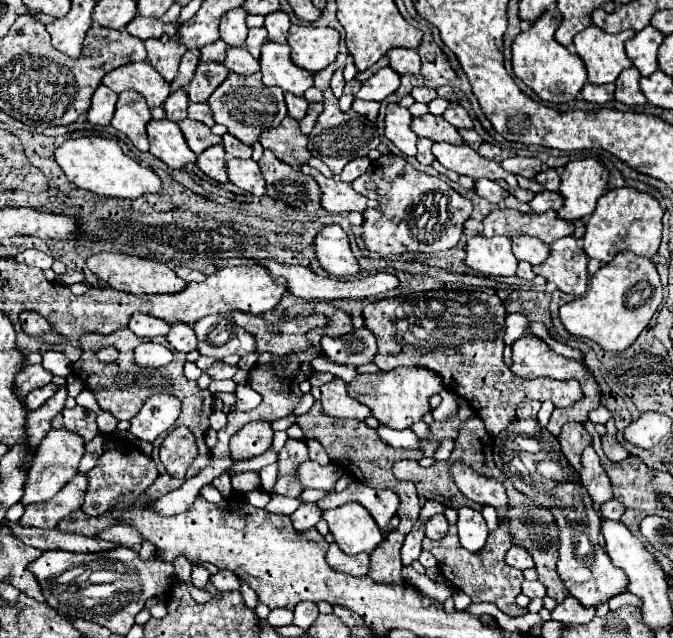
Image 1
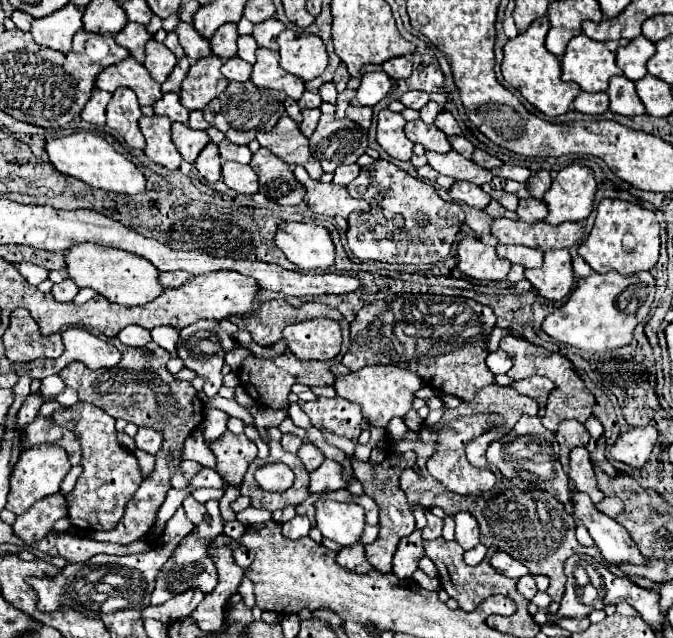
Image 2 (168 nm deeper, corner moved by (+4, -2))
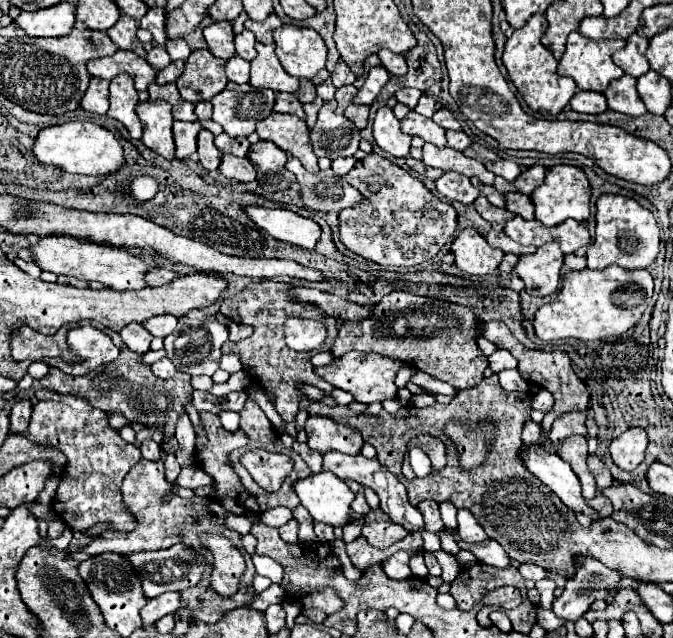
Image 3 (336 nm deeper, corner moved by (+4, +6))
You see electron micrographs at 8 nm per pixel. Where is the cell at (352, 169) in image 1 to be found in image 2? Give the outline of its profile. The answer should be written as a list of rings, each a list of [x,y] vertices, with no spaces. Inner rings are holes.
[[[351,164],[351,166],[339,166],[335,170],[335,178],[333,182],[339,184],[339,186],[347,186],[351,180],[355,180],[359,176],[359,164]]]

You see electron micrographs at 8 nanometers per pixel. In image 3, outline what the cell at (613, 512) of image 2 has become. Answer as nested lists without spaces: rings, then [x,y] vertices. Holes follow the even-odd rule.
[[[597,494],[595,498],[591,498],[589,502],[587,502],[601,518],[607,518],[607,516],[611,516],[611,512],[613,512],[613,508],[611,508],[611,502],[603,496],[603,494]]]

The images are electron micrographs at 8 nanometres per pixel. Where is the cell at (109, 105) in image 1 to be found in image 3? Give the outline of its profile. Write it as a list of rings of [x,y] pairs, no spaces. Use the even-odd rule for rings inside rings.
[[[91,78],[85,96],[81,98],[81,108],[93,114],[107,114],[109,108],[109,82],[103,78]]]

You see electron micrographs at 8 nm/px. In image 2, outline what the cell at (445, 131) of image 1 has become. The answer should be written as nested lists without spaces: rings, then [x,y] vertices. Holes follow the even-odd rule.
[[[421,118],[407,122],[405,134],[411,142],[423,144],[425,150],[433,150],[433,152],[441,152],[441,154],[451,150],[451,142],[449,142],[447,134],[441,132],[439,128],[435,128],[435,124],[425,124]]]

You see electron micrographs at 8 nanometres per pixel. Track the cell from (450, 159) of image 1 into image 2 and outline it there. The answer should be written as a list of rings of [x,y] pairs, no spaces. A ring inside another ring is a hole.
[[[451,150],[447,154],[437,154],[437,152],[427,152],[427,162],[431,168],[435,168],[439,174],[451,176],[455,180],[467,180],[477,186],[489,182],[495,190],[505,188],[505,180],[499,180],[499,176],[493,176],[491,170],[477,166],[473,160],[463,158],[459,152]]]

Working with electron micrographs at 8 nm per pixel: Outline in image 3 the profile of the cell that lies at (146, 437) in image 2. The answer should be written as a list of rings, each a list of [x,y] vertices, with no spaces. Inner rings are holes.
[[[145,440],[141,446],[141,454],[143,454],[143,458],[157,462],[157,460],[161,460],[161,446],[153,440]]]

